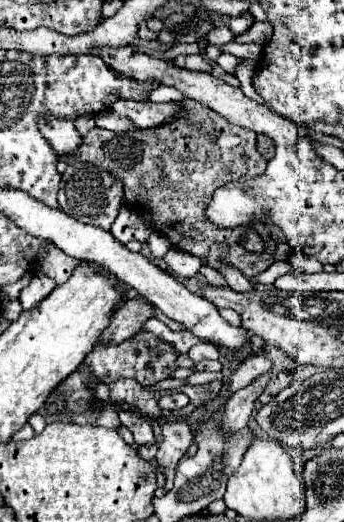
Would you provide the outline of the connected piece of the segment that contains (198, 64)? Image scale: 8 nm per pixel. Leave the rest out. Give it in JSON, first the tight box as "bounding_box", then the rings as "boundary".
{"bounding_box":[174,54,210,72],"boundary":[[[190,54],[190,56],[178,56],[174,60],[176,66],[186,68],[186,70],[200,70],[200,72],[210,72],[210,64],[204,62],[198,54]]]}

